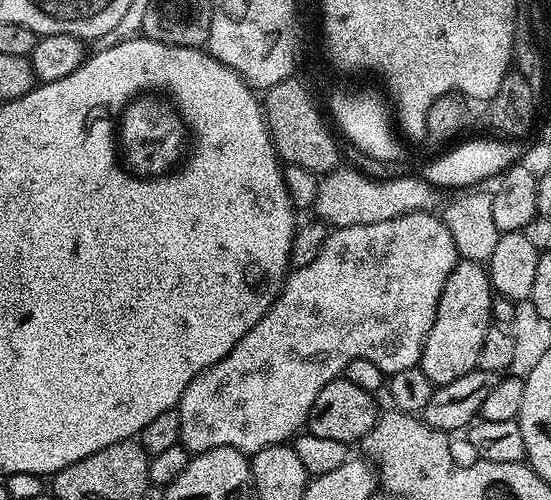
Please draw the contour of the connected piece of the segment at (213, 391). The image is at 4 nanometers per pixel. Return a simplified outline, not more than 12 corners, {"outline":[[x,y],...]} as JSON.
{"outline":[[434,212],[339,226],[176,407],[191,455],[307,425],[353,358],[419,365]]}

